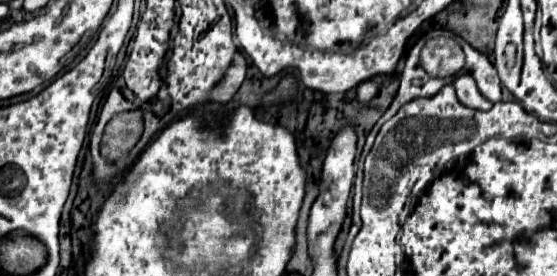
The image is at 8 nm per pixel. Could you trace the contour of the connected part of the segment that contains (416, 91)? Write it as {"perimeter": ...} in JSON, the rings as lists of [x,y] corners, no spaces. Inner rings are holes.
{"perimeter":[[[414,45],[408,55],[406,55],[406,63],[404,63],[404,71],[400,77],[400,87],[398,93],[394,95],[388,113],[384,117],[392,117],[404,103],[416,99],[416,97],[432,97],[438,93],[440,87],[444,87],[446,81],[440,81],[438,77],[430,77],[418,61],[418,47]]]}

